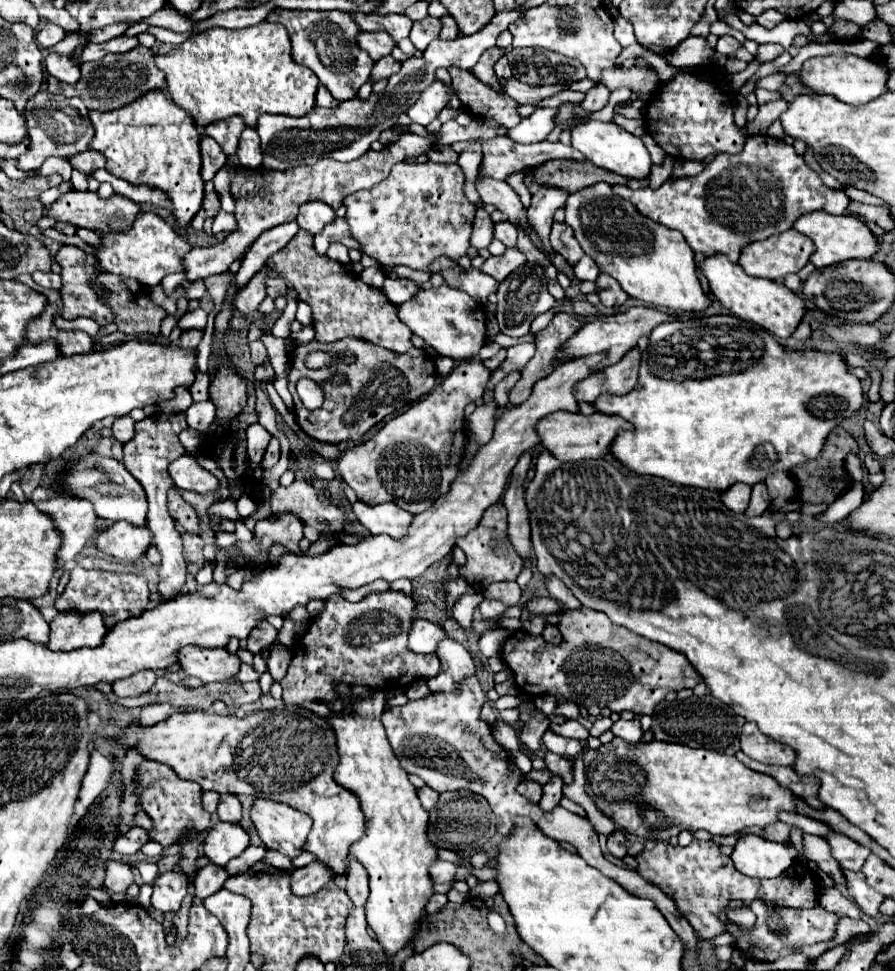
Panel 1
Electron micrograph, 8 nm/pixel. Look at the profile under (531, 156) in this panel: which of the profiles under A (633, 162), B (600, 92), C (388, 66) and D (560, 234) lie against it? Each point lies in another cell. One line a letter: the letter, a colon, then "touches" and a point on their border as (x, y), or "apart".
A: touches (579, 151)
B: apart
C: apart
D: apart

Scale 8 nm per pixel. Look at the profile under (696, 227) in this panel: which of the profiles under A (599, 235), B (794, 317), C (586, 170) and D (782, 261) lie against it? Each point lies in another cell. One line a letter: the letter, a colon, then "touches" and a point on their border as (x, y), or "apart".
A: touches (652, 218)
B: touches (725, 256)
C: touches (619, 183)
D: touches (761, 240)

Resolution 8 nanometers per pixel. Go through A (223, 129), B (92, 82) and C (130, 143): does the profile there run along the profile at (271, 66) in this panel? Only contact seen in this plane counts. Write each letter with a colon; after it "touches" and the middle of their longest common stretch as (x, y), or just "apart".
A: touches (225, 119)
B: touches (162, 71)
C: touches (183, 110)

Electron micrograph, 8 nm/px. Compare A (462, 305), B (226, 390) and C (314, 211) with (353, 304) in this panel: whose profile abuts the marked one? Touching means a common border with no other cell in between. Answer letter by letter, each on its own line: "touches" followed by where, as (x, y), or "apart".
A: touches (401, 321)
B: apart
C: touches (308, 231)

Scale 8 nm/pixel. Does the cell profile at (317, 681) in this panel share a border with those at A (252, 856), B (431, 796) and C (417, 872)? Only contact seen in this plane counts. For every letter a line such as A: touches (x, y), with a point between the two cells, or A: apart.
A: apart
B: apart
C: touches (336, 687)

